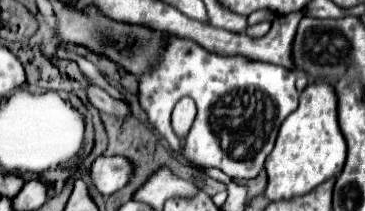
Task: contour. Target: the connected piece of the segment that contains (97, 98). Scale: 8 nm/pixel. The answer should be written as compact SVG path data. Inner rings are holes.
M89 82L89 84L85 86L85 92L87 92L89 102L91 102L99 112L107 112L107 114L115 114L115 116L127 116L127 114L131 112L129 104L111 98L103 88L99 88L99 86L93 84L93 82Z

